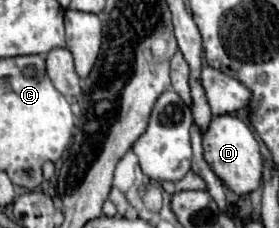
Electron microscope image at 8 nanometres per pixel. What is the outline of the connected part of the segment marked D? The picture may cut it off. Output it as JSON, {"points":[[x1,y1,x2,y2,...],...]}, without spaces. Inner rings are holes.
{"points":[[234,115,214,117,214,121,210,123,210,129,206,131,206,137,202,137,202,147,204,147,204,159,208,161,208,165,236,195,252,193,262,185,260,147,250,127,242,119]]}

